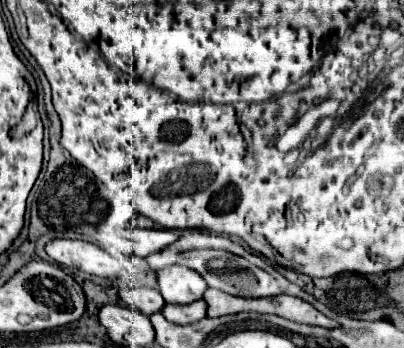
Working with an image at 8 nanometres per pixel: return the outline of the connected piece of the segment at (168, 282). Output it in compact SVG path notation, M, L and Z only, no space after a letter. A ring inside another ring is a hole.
M170 266L158 272L158 286L160 294L170 304L192 304L196 300L202 300L204 292L208 290L208 284L204 284L204 278L184 266Z

